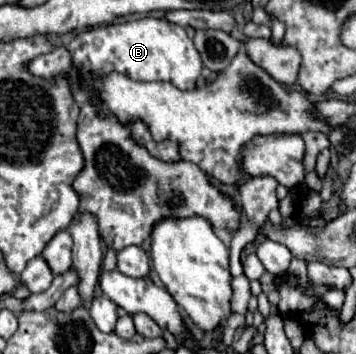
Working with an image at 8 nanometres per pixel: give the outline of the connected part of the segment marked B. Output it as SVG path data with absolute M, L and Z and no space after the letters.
M141 18L123 24L107 24L89 32L77 34L67 50L73 56L75 64L83 64L87 70L95 72L121 72L133 80L161 80L171 82L177 88L191 90L201 74L203 62L199 58L193 40L187 32L161 18Z

